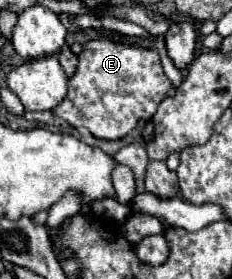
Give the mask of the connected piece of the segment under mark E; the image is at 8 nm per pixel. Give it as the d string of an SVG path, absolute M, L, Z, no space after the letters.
M98 38L86 42L78 58L78 70L68 80L68 94L54 108L54 114L74 128L88 128L102 140L118 140L132 132L140 120L150 120L172 88L172 82L162 72L156 50Z

